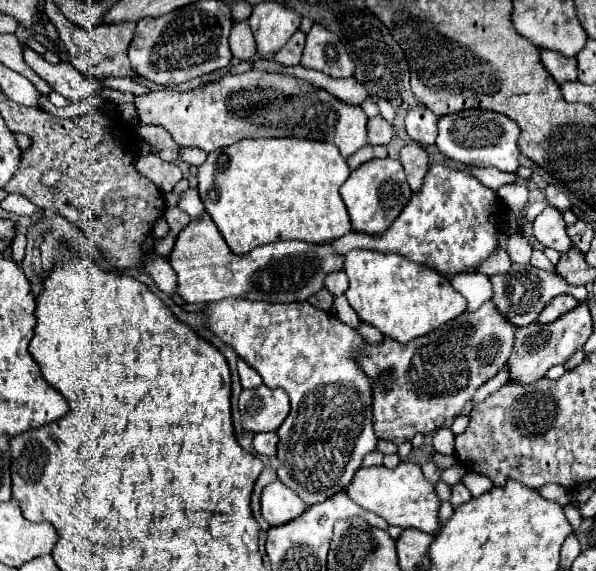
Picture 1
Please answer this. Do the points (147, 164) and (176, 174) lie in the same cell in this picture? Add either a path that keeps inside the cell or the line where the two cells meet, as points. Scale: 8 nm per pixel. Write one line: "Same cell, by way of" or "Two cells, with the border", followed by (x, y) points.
Same cell, by way of (157, 166)

